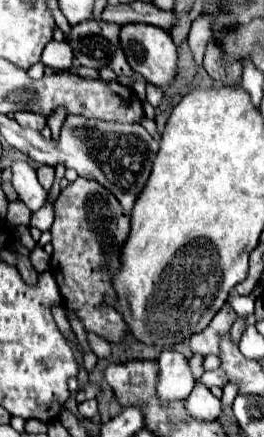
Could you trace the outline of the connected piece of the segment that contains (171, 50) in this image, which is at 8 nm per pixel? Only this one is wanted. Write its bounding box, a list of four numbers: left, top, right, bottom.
[119,22,177,86]

